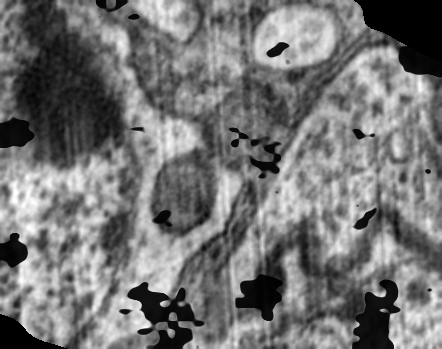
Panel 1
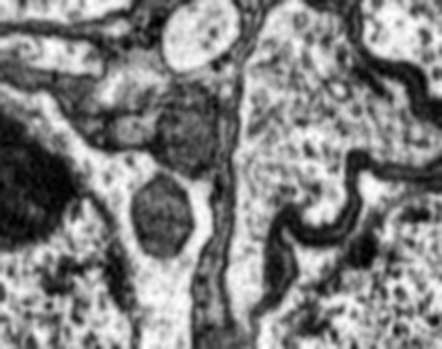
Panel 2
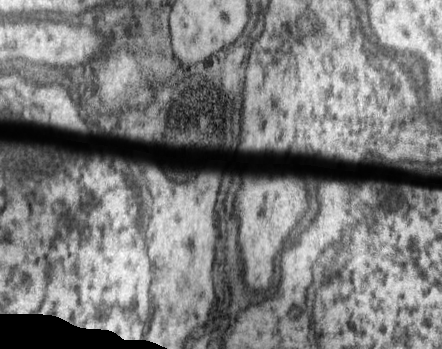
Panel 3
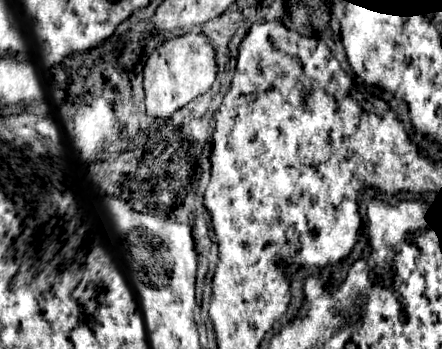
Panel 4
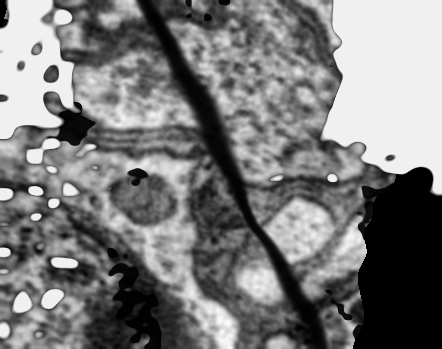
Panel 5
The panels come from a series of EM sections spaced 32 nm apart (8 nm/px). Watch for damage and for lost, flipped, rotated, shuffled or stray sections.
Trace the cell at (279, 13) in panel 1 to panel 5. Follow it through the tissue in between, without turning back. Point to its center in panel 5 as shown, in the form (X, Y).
(301, 229)

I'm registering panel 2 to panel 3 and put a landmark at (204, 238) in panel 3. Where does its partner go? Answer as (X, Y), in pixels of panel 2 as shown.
(184, 308)

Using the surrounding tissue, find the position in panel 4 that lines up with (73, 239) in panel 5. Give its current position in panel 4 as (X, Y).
(128, 307)

